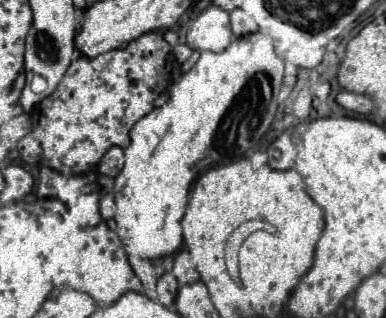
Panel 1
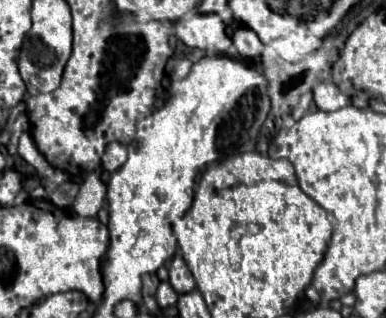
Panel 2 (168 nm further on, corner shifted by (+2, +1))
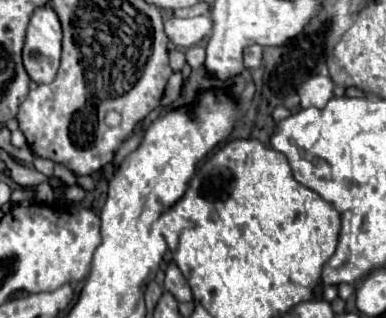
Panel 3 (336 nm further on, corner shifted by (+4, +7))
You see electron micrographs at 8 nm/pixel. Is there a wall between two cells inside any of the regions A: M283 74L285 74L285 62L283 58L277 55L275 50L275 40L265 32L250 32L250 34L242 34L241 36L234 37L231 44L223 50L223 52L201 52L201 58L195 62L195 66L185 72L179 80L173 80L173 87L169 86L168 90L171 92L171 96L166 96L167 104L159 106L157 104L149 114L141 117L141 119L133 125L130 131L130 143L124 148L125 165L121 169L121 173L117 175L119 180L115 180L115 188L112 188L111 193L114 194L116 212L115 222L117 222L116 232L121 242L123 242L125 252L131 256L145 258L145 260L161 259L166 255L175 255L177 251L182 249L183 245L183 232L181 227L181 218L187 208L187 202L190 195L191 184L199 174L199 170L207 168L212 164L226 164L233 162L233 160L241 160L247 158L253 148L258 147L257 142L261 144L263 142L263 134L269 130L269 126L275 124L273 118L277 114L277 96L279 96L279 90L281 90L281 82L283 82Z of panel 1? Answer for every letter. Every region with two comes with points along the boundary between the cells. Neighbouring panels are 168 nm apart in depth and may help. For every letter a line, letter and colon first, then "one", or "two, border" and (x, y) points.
A: one

